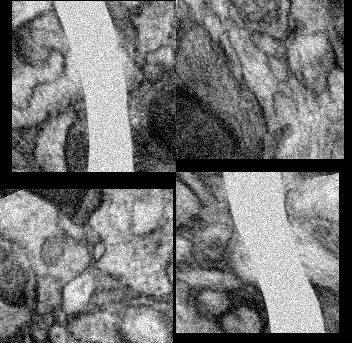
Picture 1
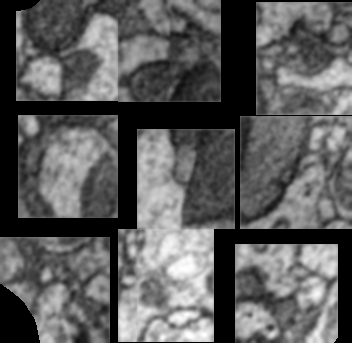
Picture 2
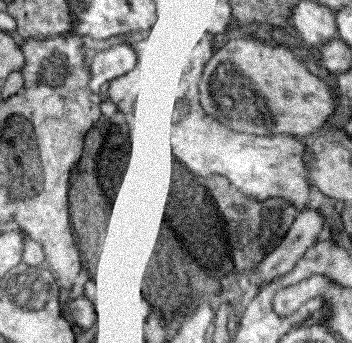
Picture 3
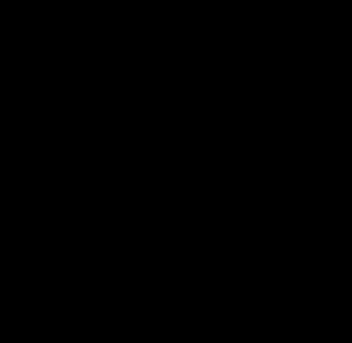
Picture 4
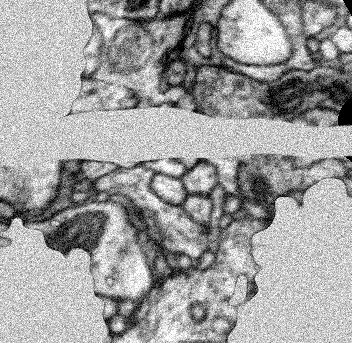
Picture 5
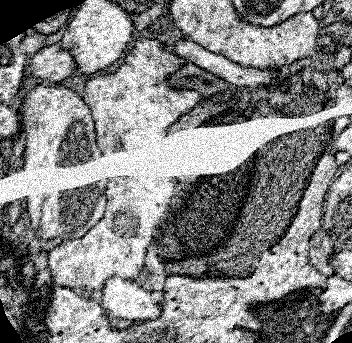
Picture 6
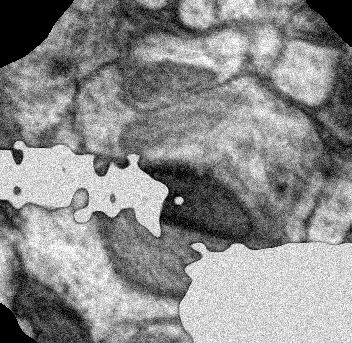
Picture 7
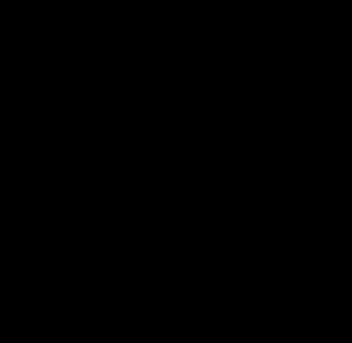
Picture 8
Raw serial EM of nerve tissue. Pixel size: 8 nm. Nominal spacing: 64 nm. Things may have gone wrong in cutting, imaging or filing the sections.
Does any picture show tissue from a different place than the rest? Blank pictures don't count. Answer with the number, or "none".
5

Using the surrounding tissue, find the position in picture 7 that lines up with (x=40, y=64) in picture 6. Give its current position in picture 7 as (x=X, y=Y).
(x=262, y=28)

